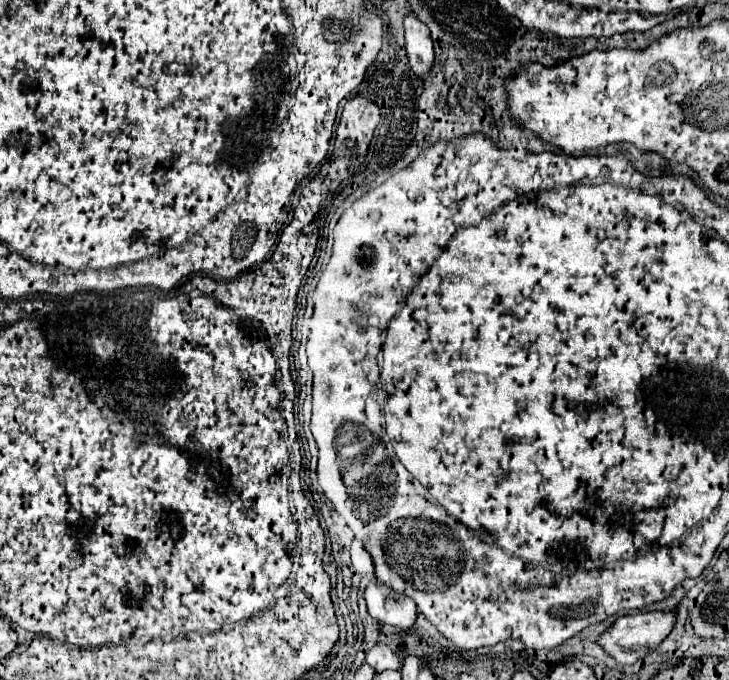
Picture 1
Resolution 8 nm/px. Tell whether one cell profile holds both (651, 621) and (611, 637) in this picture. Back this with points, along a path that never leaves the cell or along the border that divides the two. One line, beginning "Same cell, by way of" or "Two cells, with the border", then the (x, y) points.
Same cell, by way of (641, 633)

